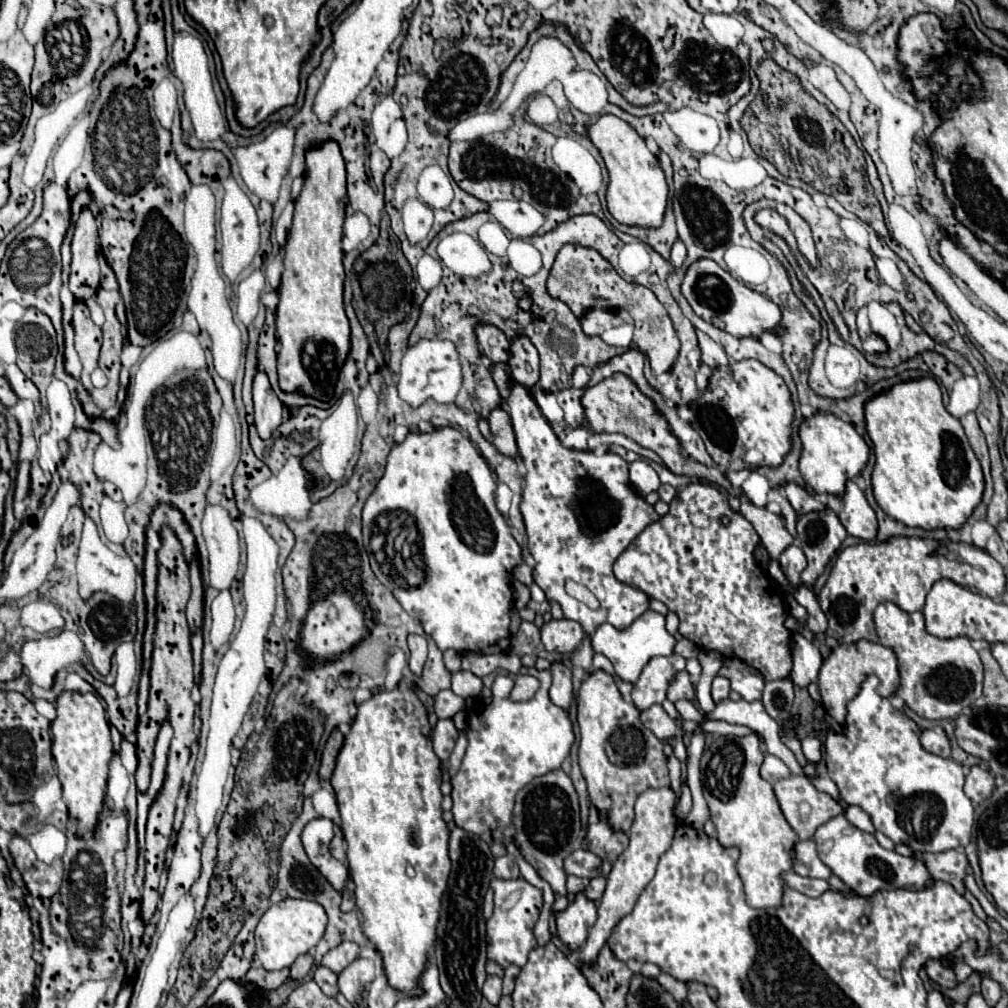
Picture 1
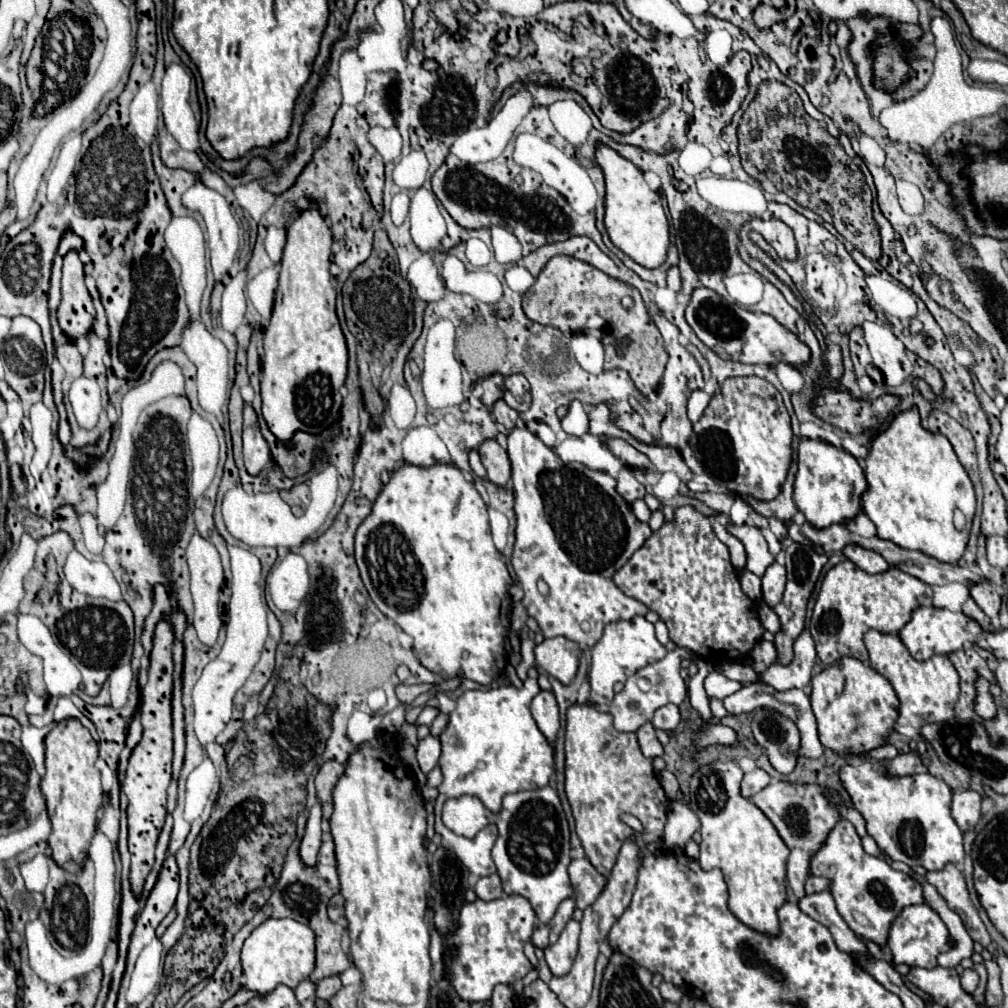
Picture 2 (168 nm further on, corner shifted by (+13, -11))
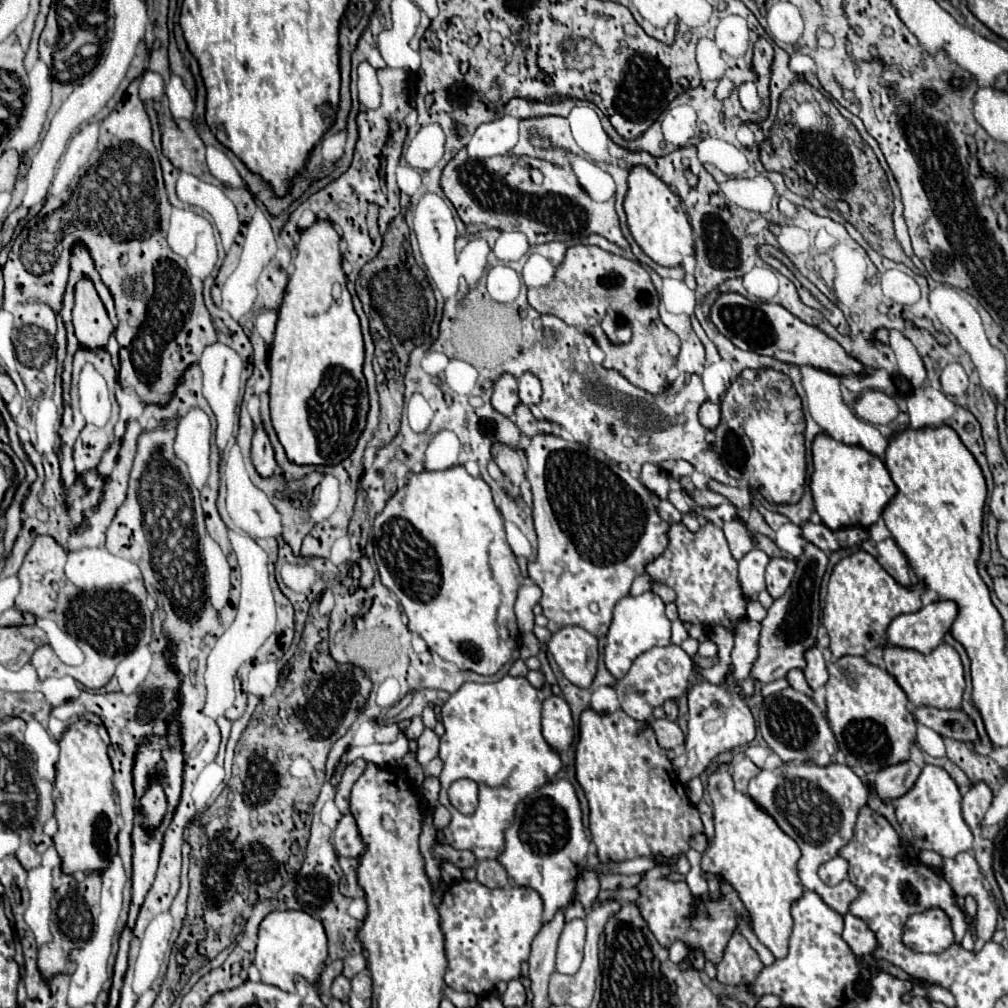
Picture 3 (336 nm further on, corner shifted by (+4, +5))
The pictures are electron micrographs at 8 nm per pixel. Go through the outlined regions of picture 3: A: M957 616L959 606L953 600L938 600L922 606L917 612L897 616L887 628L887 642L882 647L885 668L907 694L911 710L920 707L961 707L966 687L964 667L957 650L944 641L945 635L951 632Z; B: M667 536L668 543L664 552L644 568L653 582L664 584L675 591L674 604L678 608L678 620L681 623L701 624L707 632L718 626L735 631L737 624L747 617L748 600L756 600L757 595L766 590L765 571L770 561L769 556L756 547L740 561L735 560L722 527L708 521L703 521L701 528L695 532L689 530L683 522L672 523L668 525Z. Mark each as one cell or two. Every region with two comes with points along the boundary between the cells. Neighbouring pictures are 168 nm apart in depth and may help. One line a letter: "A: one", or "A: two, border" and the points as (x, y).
A: two, border (944, 641), (928, 653), (923, 653), (911, 647), (885, 644)
B: two, border (739, 561), (737, 566), (738, 582), (743, 595), (748, 599)

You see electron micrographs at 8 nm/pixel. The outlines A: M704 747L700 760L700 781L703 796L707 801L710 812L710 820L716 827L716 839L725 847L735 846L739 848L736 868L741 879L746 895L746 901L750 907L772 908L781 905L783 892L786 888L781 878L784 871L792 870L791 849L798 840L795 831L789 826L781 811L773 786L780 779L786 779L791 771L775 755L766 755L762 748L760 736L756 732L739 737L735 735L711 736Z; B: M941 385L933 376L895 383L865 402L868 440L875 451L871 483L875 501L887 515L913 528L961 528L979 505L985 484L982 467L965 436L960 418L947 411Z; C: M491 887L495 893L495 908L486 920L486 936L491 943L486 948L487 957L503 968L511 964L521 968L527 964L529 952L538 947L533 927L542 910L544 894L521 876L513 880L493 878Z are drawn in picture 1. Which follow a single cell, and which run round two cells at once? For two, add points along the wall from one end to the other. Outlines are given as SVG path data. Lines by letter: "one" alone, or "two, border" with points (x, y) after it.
A: two, border (764, 758), (761, 761), (759, 773), (772, 786)
B: one
C: one

